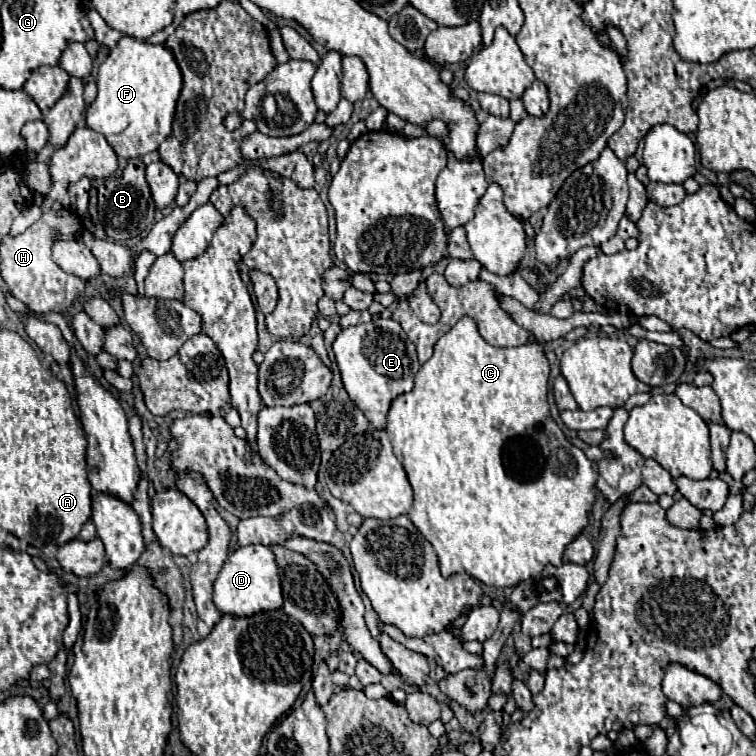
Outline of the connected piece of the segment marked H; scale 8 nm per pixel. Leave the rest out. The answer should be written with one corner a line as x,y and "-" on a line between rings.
71,209
47,211
37,223
33,223
23,235
9,237
1,241
1,275
13,293
35,313
63,313
71,309
73,301
83,293
83,281
75,275
61,271
61,267
51,259
53,239
75,239
81,231
81,219

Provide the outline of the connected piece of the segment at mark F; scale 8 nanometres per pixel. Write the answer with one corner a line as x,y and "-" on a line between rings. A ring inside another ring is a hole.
123,35
99,67
97,99
87,107
87,125
103,133
121,159
143,157
145,153
157,151
159,143
171,133
181,87
181,71
167,45
153,45

